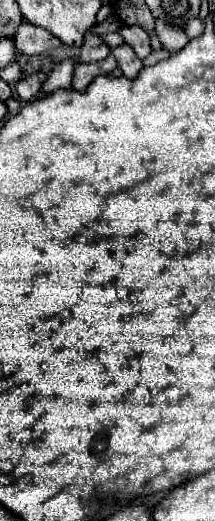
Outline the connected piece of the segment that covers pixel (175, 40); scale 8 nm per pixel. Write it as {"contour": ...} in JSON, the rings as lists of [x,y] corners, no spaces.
{"contour":[[[161,18],[161,22],[157,22],[157,36],[159,36],[163,48],[165,48],[167,52],[171,52],[171,54],[179,52],[179,50],[189,42],[189,38],[187,38],[187,34],[185,34],[185,26],[183,26],[183,28],[169,26],[163,18]]]}

